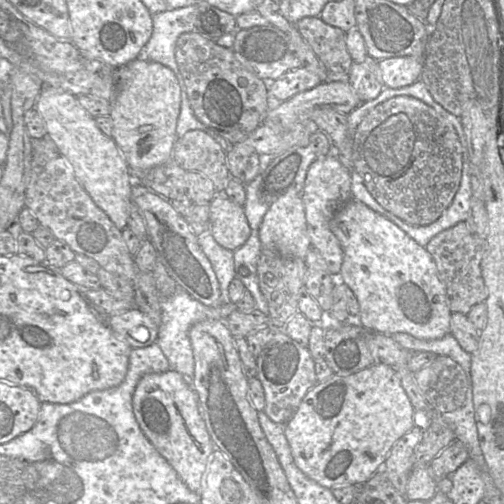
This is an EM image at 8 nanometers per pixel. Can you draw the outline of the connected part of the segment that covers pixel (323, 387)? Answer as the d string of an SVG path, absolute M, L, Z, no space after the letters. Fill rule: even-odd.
M374 364L347 376L332 375L313 386L303 398L284 432L296 466L326 488L362 485L381 467L394 443L414 427L413 408L401 380L391 366Z

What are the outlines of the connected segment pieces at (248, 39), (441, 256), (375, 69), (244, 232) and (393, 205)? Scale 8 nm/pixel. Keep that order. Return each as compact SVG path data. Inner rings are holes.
M274 25L237 29L232 49L238 59L261 79L278 79L285 73L303 67L290 37Z
M460 222L439 233L425 248L433 258L438 273L446 285L452 313L468 315L474 305L486 301L488 292L481 272L481 261L487 249L486 239L474 235L466 222Z
M367 55L361 62L353 62L348 83L361 101L376 98L384 88L378 61Z
M224 193L210 201L210 233L222 247L235 251L251 235L251 227L242 206L232 202Z
M395 96L378 104L361 120L352 135L353 170L362 178L363 184L373 198L387 211L391 212L405 223L413 226L427 226L435 222L451 205L460 187L463 159L461 146L453 126L438 114L432 107L411 96Z

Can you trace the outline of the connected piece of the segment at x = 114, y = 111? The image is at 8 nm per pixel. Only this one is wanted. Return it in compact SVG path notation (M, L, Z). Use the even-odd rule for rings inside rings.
M135 59L114 69L113 84L109 115L113 123L112 139L123 154L133 177L172 159L181 109L181 89L175 73L159 62Z

